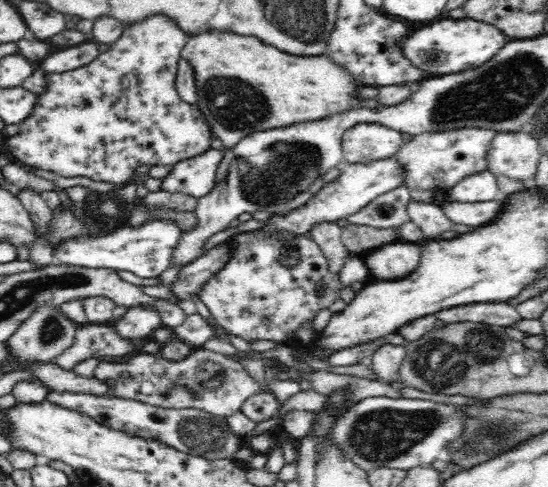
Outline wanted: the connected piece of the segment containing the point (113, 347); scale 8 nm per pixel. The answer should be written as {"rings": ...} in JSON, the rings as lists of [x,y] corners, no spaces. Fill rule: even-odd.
{"rings":[[[85,324],[77,326],[73,345],[70,345],[54,360],[63,369],[73,369],[79,361],[91,358],[133,356],[143,352],[131,339],[125,339],[116,333],[110,324]]]}

